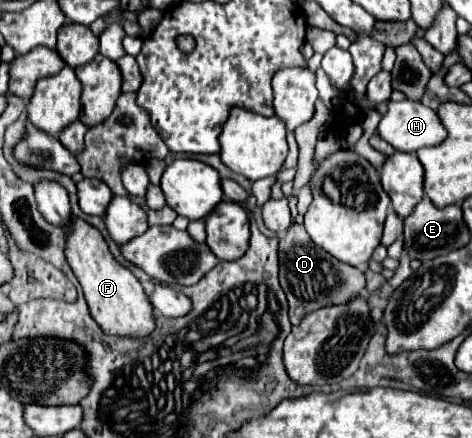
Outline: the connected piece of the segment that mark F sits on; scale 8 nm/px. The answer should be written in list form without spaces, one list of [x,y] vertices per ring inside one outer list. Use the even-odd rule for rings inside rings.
[[[71,217],[71,221],[73,223],[67,227],[69,231],[65,241],[65,257],[85,293],[93,319],[101,325],[105,333],[119,337],[145,337],[147,333],[151,333],[153,307],[137,277],[111,255],[109,245],[97,227],[79,217]]]

